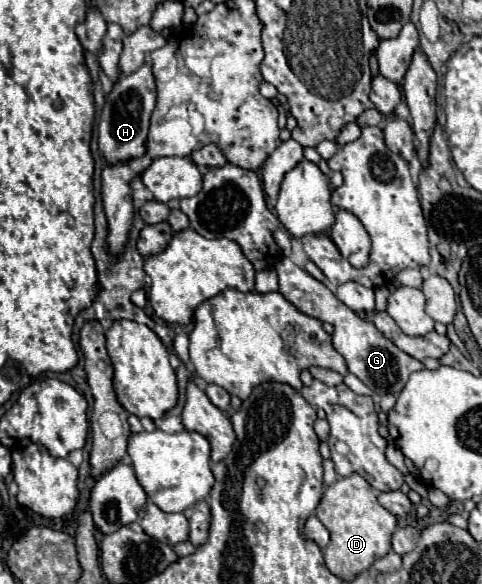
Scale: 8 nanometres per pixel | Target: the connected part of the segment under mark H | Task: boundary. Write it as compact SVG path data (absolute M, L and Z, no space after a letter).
M146 61L132 75L120 77L112 91L106 95L106 103L98 127L100 153L108 163L120 163L128 159L142 157L146 151L146 135L150 125L150 115L156 105L156 81L152 75L152 63Z

